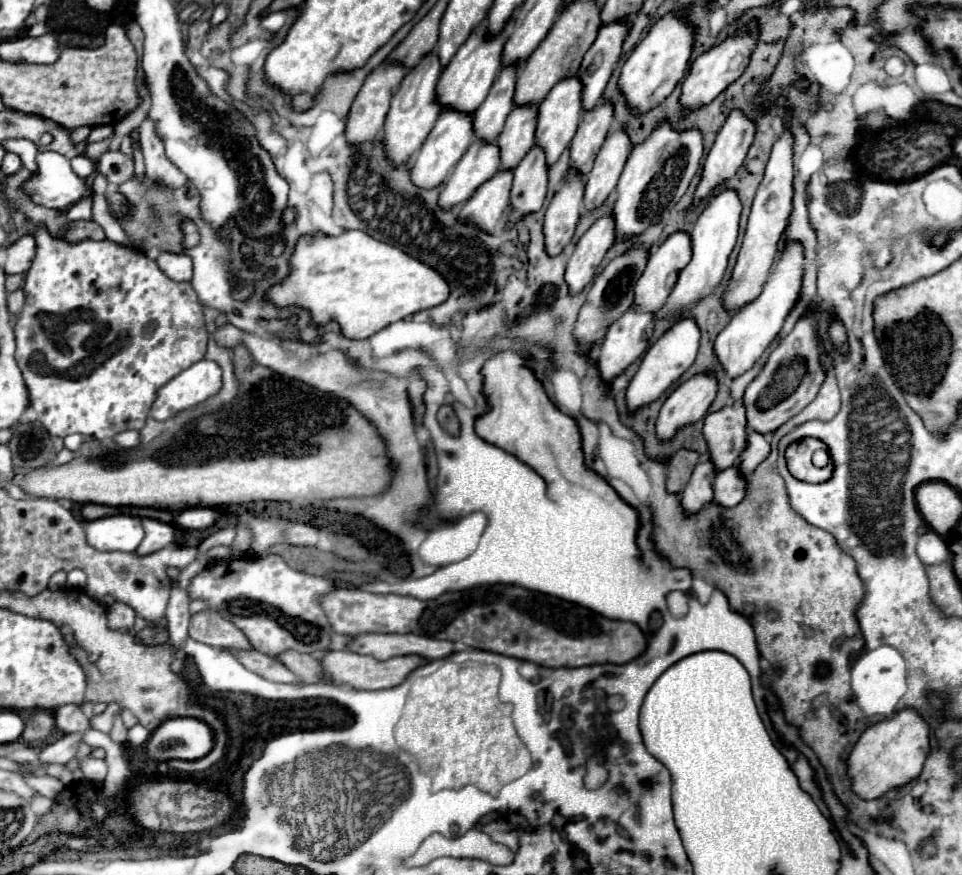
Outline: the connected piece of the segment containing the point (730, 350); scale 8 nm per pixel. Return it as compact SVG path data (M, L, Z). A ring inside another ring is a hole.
M799 242L785 244L771 266L771 274L763 286L761 296L755 302L743 306L735 316L731 316L729 324L715 338L713 352L729 378L737 378L747 370L751 370L753 364L759 360L759 356L767 350L767 346L777 338L787 314L791 312L791 308L799 298L801 276L803 276L803 248Z

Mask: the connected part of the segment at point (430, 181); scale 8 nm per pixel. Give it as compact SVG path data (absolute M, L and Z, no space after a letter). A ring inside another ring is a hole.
M443 110L443 116L439 116L439 120L435 122L435 128L431 130L431 136L427 136L427 140L423 142L423 148L419 150L417 158L411 164L411 182L417 188L431 190L431 188L441 186L447 180L449 172L461 160L463 152L467 152L467 148L471 146L471 140L475 140L471 120L473 118L469 114L465 114L465 112Z

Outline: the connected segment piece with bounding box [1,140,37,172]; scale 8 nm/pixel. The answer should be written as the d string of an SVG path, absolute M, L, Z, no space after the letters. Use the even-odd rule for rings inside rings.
M3 140L1 144L7 152L15 152L21 162L27 166L29 172L35 172L37 166L35 166L35 156L37 156L37 146L29 140Z

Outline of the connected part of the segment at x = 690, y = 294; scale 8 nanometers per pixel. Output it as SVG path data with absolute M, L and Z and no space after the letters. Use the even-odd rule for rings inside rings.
M725 190L717 196L709 198L707 208L701 212L697 218L693 230L691 230L691 262L679 272L677 284L667 298L665 306L655 314L655 318L677 318L683 310L693 308L701 298L709 296L715 286L721 282L725 268L727 268L727 258L737 242L737 230L739 230L739 216L741 216L741 202L739 196L733 190Z

